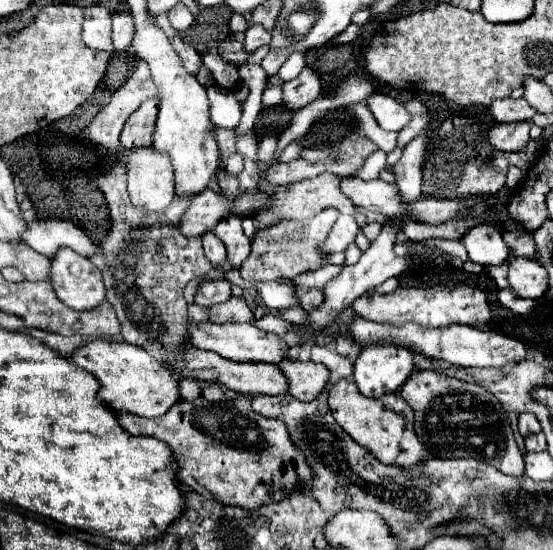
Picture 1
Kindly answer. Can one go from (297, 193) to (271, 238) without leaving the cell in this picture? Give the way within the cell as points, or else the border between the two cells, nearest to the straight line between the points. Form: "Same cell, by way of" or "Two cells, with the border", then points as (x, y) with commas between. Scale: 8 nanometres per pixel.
Two cells, with the border (257, 229), (267, 229), (286, 219), (294, 221), (311, 219), (315, 214), (330, 207), (337, 208), (340, 215)

